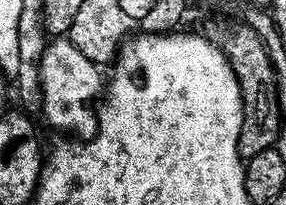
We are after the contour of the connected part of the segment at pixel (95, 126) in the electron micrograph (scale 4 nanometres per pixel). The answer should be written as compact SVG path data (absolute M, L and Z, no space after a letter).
M56 36L47 43L40 62L40 97L44 118L56 132L67 132L80 140L87 140L96 135L100 128L97 107L92 101L102 94L101 67L86 60L78 48L66 36Z

